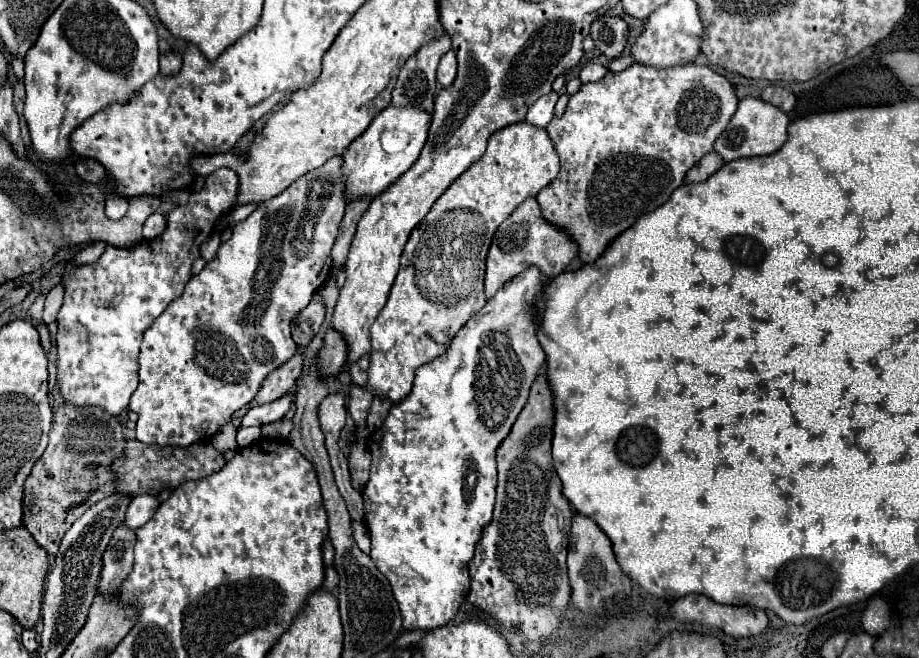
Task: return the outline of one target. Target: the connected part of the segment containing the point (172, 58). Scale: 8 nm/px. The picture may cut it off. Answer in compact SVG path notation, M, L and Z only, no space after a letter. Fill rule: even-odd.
M167 54L161 56L161 74L175 76L181 70L181 54Z

